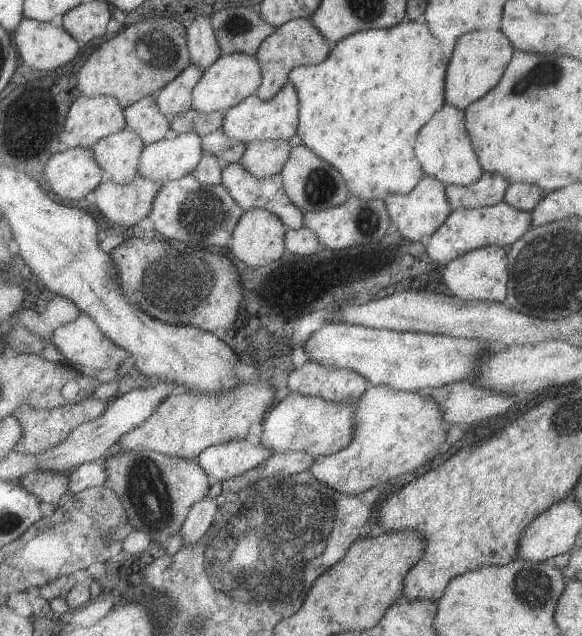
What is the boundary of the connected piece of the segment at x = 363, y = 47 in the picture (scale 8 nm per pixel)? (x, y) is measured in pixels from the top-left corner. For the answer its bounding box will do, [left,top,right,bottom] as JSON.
[290,23,452,200]

